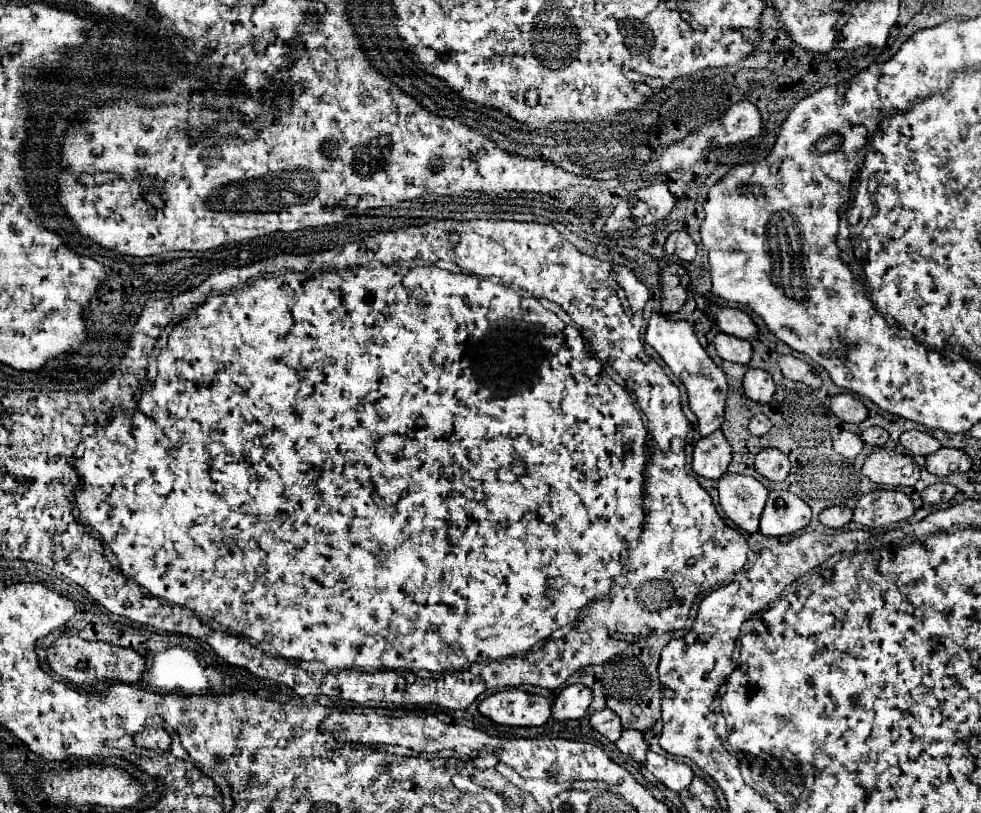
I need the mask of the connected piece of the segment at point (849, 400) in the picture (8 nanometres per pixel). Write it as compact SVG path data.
M836 395L832 399L832 411L846 423L862 423L868 417L866 405L854 395Z

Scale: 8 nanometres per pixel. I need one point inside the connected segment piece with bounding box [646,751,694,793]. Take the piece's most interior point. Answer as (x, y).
(675, 775)

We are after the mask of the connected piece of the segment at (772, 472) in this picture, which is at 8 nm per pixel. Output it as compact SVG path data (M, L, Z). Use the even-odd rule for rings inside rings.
M762 449L756 455L756 471L770 481L784 481L790 473L788 457L778 449Z

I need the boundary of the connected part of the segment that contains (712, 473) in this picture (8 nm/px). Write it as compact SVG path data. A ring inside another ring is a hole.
M714 431L712 435L708 435L696 443L692 469L700 477L720 479L726 473L730 459L732 459L732 449L730 449L726 437L720 431Z

